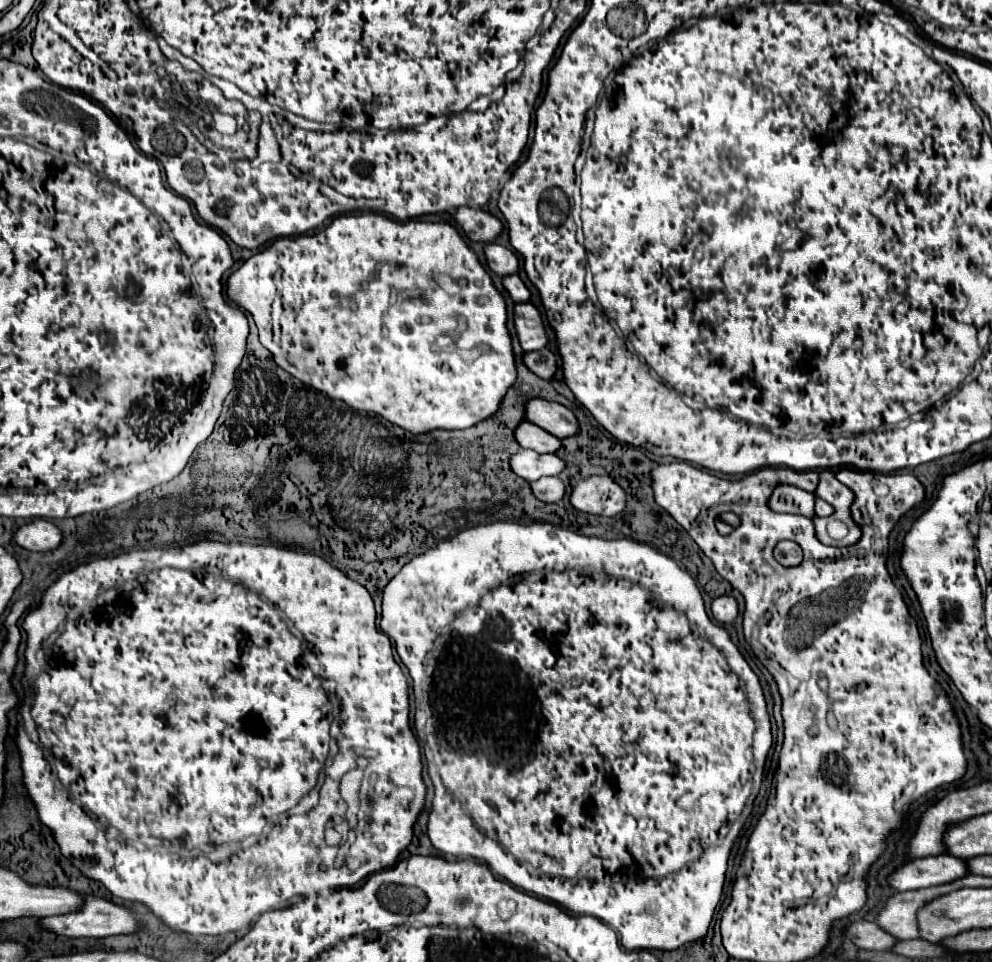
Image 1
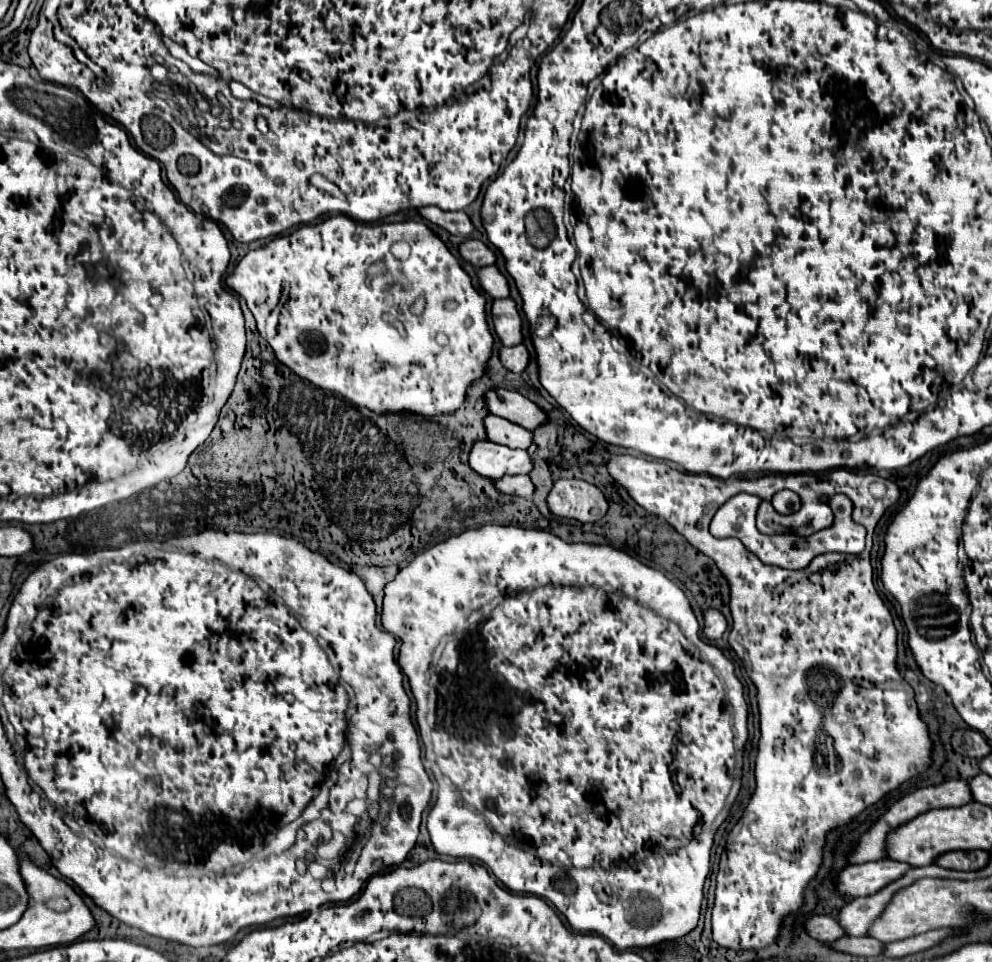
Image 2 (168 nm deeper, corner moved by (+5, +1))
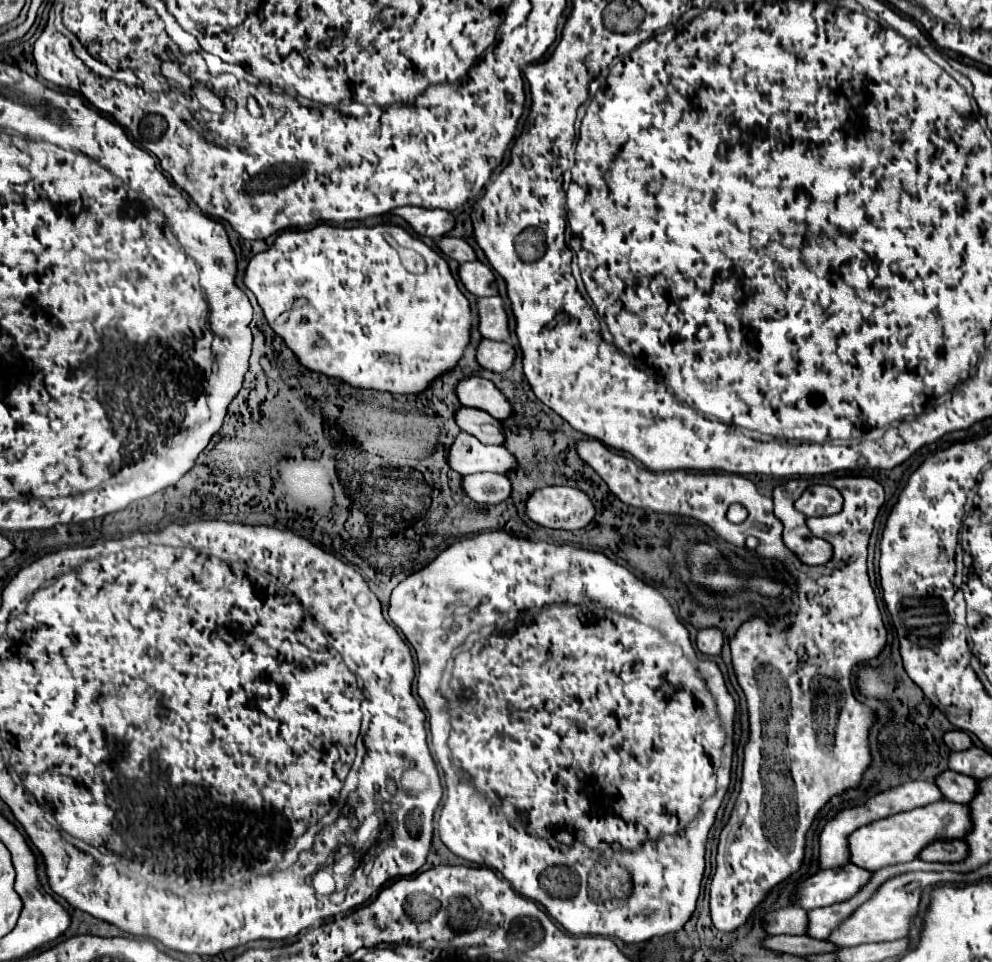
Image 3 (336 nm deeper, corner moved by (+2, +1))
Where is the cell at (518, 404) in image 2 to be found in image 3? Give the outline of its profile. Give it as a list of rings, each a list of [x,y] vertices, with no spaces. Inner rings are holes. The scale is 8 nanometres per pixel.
[[[468,376],[458,380],[458,384],[454,386],[454,394],[458,396],[462,406],[484,410],[498,420],[508,418],[512,412],[512,406],[500,394],[500,390],[490,380],[484,380],[480,376]]]

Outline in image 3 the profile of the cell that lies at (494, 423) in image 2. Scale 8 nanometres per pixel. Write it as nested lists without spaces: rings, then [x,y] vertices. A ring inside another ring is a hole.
[[[462,406],[454,412],[454,420],[462,432],[476,436],[484,444],[502,444],[504,442],[504,432],[502,432],[500,420],[492,418],[490,414],[478,410],[478,408]]]

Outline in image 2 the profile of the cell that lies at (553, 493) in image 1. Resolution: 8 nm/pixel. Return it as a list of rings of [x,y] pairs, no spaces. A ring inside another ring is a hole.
[[[505,476],[501,480],[495,480],[495,486],[503,492],[503,494],[515,494],[521,498],[531,498],[535,492],[535,484],[531,482],[529,476]]]

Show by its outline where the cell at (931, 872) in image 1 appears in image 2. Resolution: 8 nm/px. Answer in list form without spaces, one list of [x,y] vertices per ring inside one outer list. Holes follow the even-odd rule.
[[[897,860],[851,864],[839,874],[837,888],[839,892],[853,898],[871,896],[887,886],[887,882],[895,882],[895,878],[901,878],[907,870],[911,870],[911,864]]]

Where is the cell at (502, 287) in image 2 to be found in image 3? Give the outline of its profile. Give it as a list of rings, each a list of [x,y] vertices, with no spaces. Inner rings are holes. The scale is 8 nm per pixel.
[[[478,260],[460,264],[458,276],[460,276],[460,282],[464,284],[464,288],[474,296],[496,296],[498,294],[498,288],[494,282],[494,272]]]

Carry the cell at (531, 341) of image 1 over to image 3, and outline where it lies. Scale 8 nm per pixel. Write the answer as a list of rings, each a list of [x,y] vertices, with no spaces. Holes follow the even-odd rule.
[[[500,296],[478,298],[478,332],[482,338],[502,342],[508,338],[508,320]]]

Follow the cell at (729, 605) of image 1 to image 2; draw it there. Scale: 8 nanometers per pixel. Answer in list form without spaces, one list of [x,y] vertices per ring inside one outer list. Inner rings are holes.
[[[709,608],[707,612],[705,612],[705,636],[709,638],[709,640],[717,640],[717,638],[721,638],[723,636],[723,632],[727,630],[727,620],[725,620],[725,616],[717,610],[717,608]]]

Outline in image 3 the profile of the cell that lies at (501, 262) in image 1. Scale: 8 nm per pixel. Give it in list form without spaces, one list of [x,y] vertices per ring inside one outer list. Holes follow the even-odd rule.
[[[444,236],[444,238],[440,238],[440,240],[436,242],[436,246],[438,246],[438,250],[440,250],[444,256],[448,256],[448,258],[460,262],[460,264],[462,264],[462,262],[476,260],[476,254],[474,254],[472,246],[470,246],[466,240],[462,240],[462,238]]]

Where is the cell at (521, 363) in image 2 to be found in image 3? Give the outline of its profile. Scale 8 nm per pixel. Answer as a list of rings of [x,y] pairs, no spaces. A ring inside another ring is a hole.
[[[480,340],[476,348],[476,362],[490,372],[504,374],[514,362],[514,348],[510,346],[510,342]]]

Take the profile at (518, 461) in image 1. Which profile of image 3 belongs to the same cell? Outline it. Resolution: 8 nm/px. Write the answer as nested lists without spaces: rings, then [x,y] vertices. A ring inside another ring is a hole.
[[[460,432],[448,448],[448,466],[462,476],[476,472],[506,474],[516,466],[516,458],[504,446],[486,446],[478,438]]]

